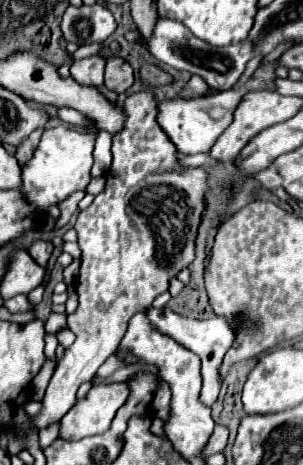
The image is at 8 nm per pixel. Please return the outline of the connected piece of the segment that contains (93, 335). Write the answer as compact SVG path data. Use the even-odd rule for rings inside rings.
M140 91L140 93L134 93L134 95L126 97L126 101L124 101L124 117L126 117L126 121L124 121L124 127L122 127L118 133L114 133L114 137L112 137L112 157L114 157L114 159L112 159L112 165L110 165L110 169L108 169L108 173L106 173L106 187L104 187L102 193L96 195L96 199L92 201L92 205L90 205L88 209L80 211L78 219L76 219L74 229L78 231L78 245L80 245L80 249L82 249L82 257L80 257L80 259L82 259L82 267L80 267L80 275L78 275L78 279L76 279L78 309L76 309L72 315L68 315L68 327L70 327L70 331L76 335L76 341L72 343L72 347L66 349L64 357L58 361L56 371L54 371L54 377L52 377L48 389L46 389L44 399L42 399L42 405L44 405L44 407L42 407L42 411L32 419L34 425L36 425L38 429L46 427L46 425L52 423L52 421L62 419L62 415L64 415L68 409L74 407L78 387L80 387L82 383L90 381L90 379L96 375L98 367L116 351L120 339L122 339L124 333L126 333L128 321L130 321L136 313L146 311L158 295L166 293L168 287L170 287L170 279L176 277L184 267L188 267L188 265L194 261L194 257L196 257L196 251L194 251L194 249L196 249L198 227L200 227L202 217L204 217L204 211L206 211L206 195L210 193L208 173L206 173L202 167L184 167L184 165L180 163L180 159L176 157L176 155L178 155L176 145L168 139L168 135L166 135L166 133L162 131L162 127L156 123L156 105L158 105L158 103L154 101L154 97L152 97L150 91Z

